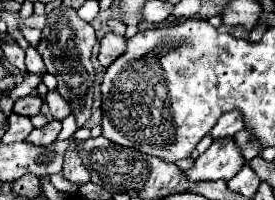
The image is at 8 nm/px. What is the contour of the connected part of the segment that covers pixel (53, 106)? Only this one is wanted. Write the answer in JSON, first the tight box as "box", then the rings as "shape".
{"box":[45,88,71,120],"shape":[[[55,88],[55,90],[49,90],[49,94],[45,96],[45,102],[49,104],[49,110],[51,110],[51,114],[55,116],[55,120],[63,120],[65,116],[71,114],[71,104],[69,104],[69,100],[65,100],[65,98],[59,94],[57,88]]]}

